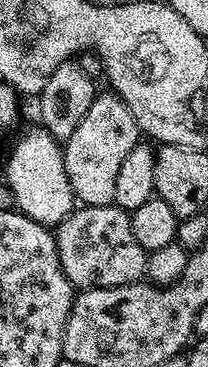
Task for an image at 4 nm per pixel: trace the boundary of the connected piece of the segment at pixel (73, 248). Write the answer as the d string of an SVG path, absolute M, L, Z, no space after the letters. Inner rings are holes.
M115 204L74 208L56 226L55 236L61 269L78 290L134 285L146 276L149 267L147 251L139 247L135 234L131 232L129 213Z

